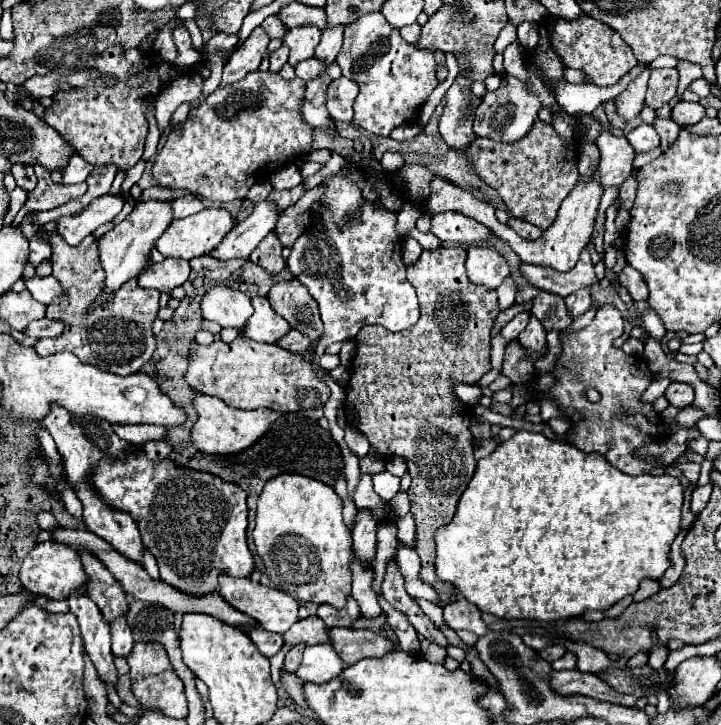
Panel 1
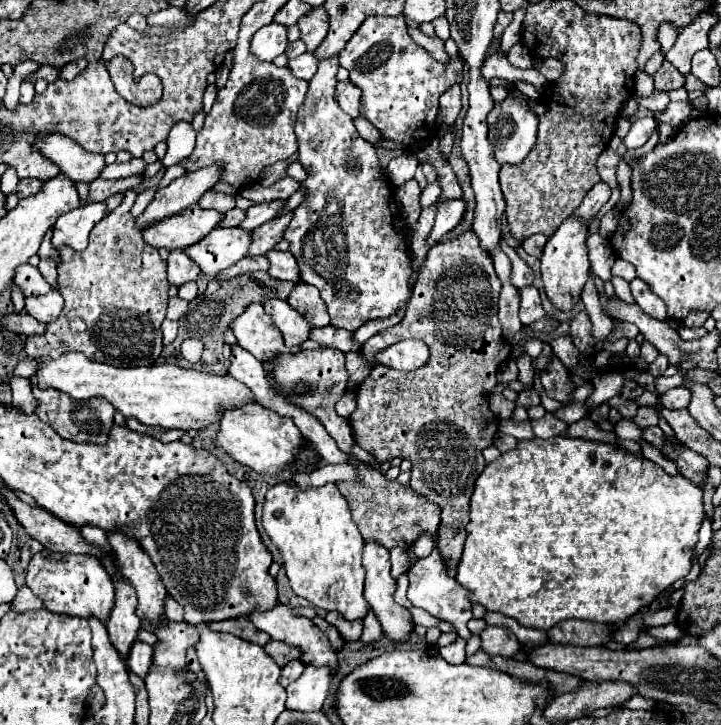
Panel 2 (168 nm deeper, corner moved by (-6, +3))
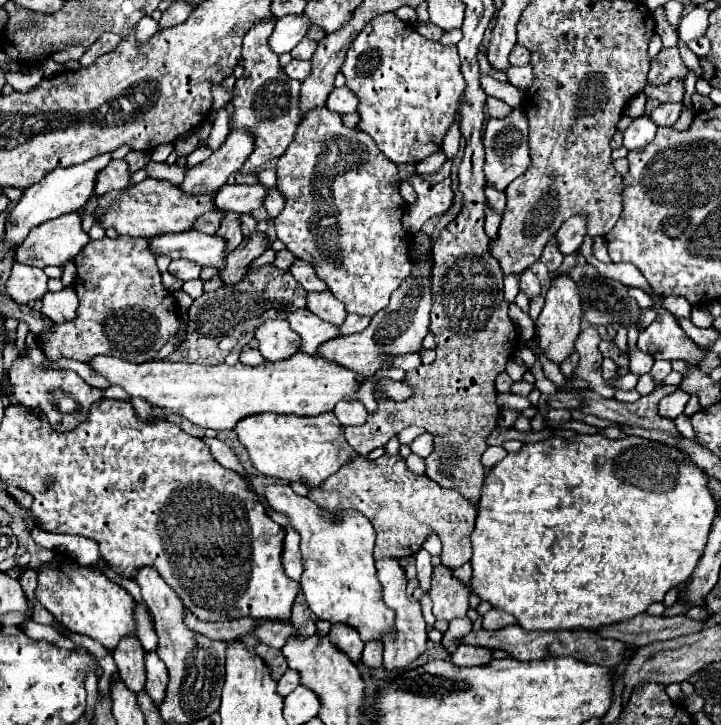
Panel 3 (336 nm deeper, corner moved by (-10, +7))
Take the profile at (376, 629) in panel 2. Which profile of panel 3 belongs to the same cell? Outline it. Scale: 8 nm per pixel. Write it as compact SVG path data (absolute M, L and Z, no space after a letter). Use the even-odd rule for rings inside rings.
M365 642L361 660L369 668L379 668L383 664L383 642Z

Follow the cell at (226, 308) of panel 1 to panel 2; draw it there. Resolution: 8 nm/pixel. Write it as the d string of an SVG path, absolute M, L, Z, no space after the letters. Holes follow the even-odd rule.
M261 304L249 306L239 318L235 318L233 334L237 336L239 346L249 350L261 362L287 352L283 334L271 322L271 316L263 310Z

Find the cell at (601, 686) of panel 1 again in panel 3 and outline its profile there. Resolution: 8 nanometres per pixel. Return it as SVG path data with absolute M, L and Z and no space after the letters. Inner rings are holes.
M459 644L459 648L451 654L451 662L457 666L481 666L493 660L493 650L483 646L471 646L471 644Z

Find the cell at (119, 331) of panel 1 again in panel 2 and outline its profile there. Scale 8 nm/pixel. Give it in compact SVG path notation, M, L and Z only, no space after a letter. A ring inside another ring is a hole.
M133 190L125 192L123 202L109 216L105 216L89 236L89 246L83 252L75 252L69 246L57 248L61 252L59 266L59 284L57 290L65 298L65 308L59 320L47 324L43 334L33 334L25 342L25 354L31 358L59 358L67 352L83 352L95 362L109 366L151 366L161 354L163 334L161 322L167 314L167 290L169 282L165 276L165 262L161 260L155 246L147 246L141 238L141 232L131 216L131 206L135 204L137 194Z

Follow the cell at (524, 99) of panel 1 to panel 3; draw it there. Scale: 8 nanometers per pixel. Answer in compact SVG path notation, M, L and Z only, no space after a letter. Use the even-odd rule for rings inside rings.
M521 106L513 108L511 114L505 118L489 118L485 126L485 178L487 184L493 184L497 190L505 190L517 176L523 174L523 170L529 168L531 156L529 156L529 126L527 126L527 114L523 114Z

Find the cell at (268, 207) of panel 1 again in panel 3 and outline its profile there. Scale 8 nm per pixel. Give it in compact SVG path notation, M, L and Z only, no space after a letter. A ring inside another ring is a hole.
M199 230L165 234L151 238L151 250L155 254L165 254L169 258L187 258L201 266L213 266L219 272L223 270L223 262L227 262L227 244L217 234L205 234Z

